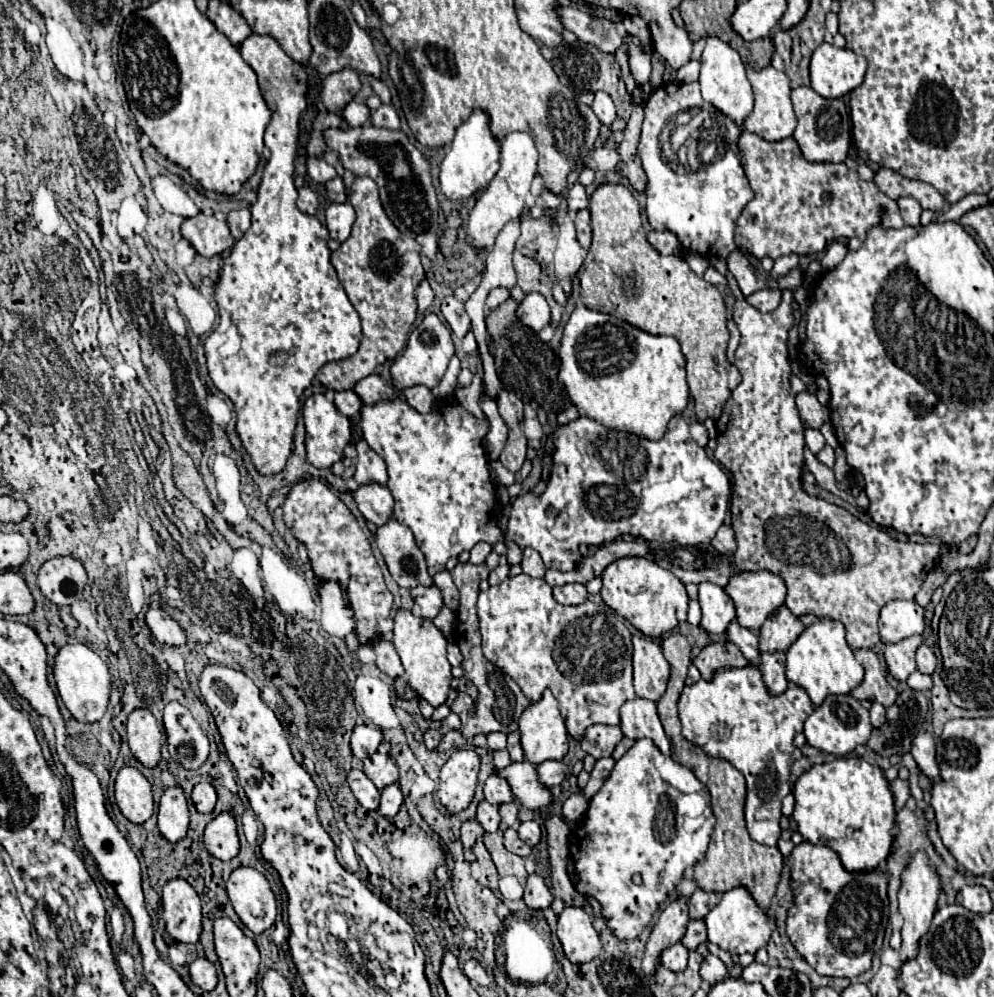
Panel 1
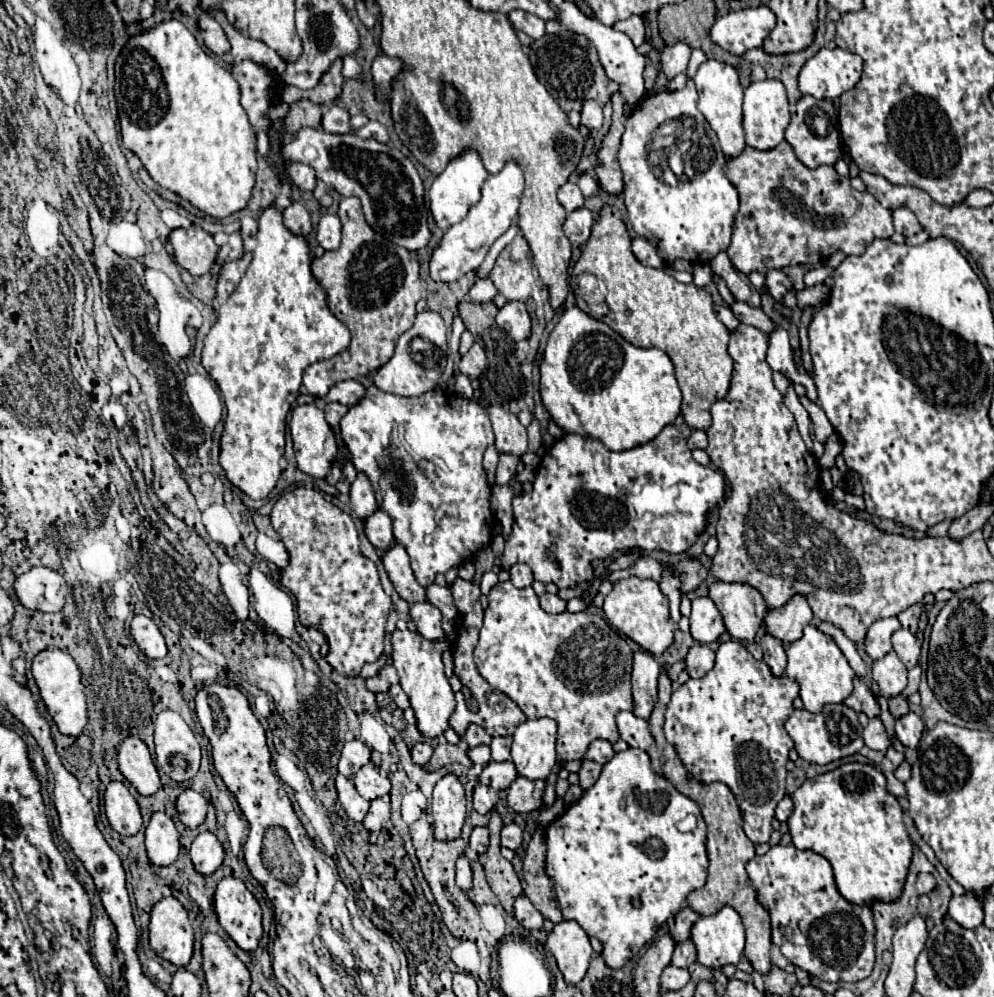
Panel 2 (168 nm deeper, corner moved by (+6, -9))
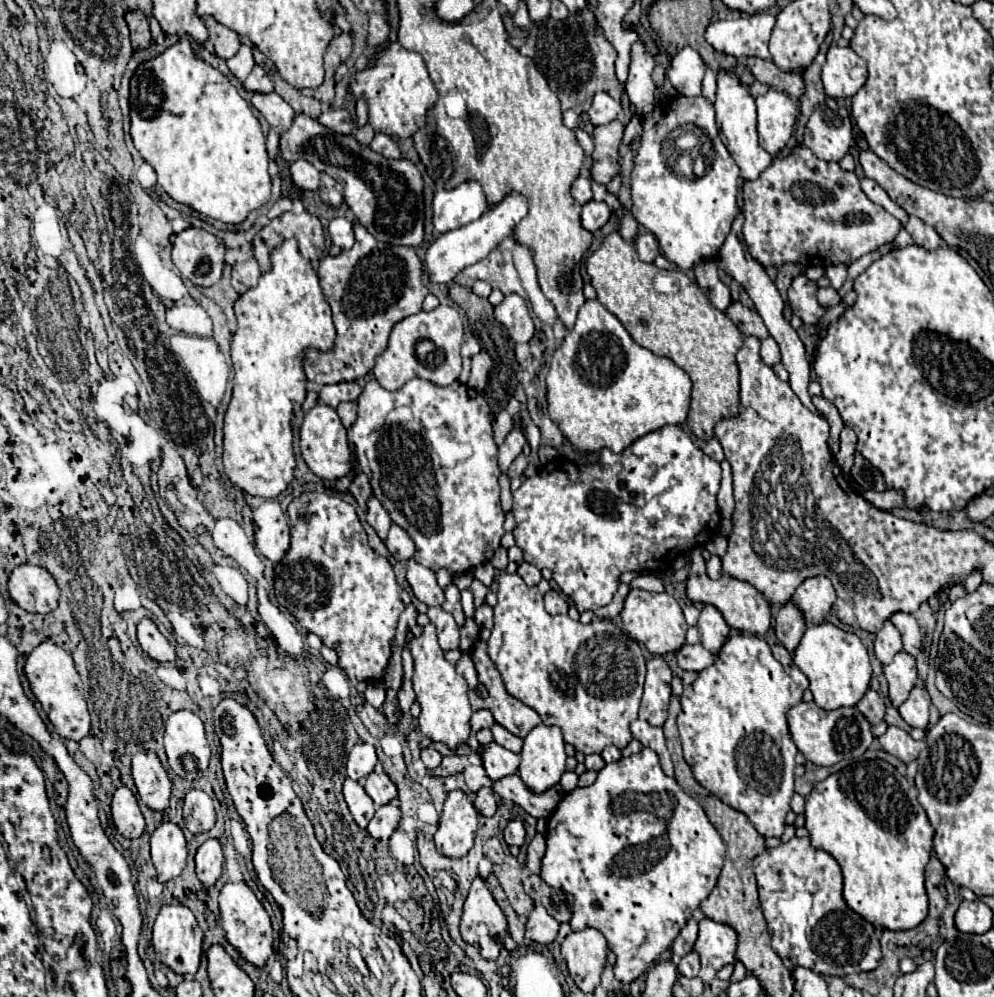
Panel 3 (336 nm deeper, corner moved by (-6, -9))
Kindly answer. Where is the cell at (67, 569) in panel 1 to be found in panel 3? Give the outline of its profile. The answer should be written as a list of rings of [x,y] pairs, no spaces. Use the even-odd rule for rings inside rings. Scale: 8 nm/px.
[[[32,564],[16,566],[10,576],[8,590],[12,600],[28,612],[48,614],[58,608],[60,588],[54,576],[40,566]]]

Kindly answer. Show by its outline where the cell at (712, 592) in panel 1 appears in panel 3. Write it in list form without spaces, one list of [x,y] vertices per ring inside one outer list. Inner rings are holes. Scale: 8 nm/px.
[[[706,604],[702,608],[702,614],[698,618],[696,628],[700,630],[700,638],[702,638],[704,648],[708,648],[714,654],[720,652],[720,648],[728,640],[728,632],[730,632],[730,626],[726,624],[720,610],[710,606],[710,604]]]

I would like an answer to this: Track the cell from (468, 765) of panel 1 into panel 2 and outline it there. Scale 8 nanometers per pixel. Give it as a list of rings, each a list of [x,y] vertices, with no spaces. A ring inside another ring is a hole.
[[[454,774],[444,776],[434,786],[432,818],[436,840],[454,840],[460,836],[466,818],[466,794]]]

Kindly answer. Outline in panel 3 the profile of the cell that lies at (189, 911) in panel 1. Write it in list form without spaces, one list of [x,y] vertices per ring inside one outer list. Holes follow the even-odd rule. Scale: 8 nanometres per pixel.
[[[168,904],[162,906],[154,930],[152,930],[152,946],[158,960],[170,966],[178,974],[196,974],[202,958],[202,930],[196,922],[194,912],[182,904]]]

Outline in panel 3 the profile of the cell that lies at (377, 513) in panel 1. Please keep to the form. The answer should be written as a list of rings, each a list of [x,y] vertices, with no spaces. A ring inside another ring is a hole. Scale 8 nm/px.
[[[392,524],[392,526],[390,526],[390,532],[388,532],[384,544],[386,544],[386,548],[390,550],[390,554],[392,554],[396,560],[400,560],[400,562],[410,560],[410,558],[414,556],[414,552],[416,552],[412,538],[410,538],[398,524]]]

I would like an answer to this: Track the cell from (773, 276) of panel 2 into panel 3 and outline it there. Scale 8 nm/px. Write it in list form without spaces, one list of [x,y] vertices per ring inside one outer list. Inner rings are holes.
[[[796,276],[788,290],[792,312],[802,318],[804,324],[816,324],[824,314],[824,308],[816,300],[816,286],[806,276]]]

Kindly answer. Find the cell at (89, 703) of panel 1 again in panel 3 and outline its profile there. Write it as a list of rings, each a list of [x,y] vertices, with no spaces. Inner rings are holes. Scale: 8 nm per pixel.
[[[44,642],[32,650],[32,654],[26,660],[24,672],[30,680],[34,696],[40,700],[44,712],[48,714],[48,720],[52,722],[54,730],[68,740],[80,742],[90,732],[90,712],[84,698],[84,686],[80,680],[78,670],[74,668],[74,660],[70,652],[64,648]]]

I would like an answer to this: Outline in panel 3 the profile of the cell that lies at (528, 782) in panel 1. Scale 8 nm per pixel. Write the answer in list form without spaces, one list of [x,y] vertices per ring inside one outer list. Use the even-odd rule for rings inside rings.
[[[470,736],[466,744],[472,746],[472,748],[476,748],[476,750],[480,752],[480,758],[482,758],[482,762],[484,762],[484,768],[486,768],[488,776],[490,776],[494,782],[500,780],[500,778],[504,778],[504,776],[510,776],[510,774],[516,774],[516,772],[518,772],[520,756],[514,754],[514,752],[510,752],[510,750],[506,750],[506,748],[502,748],[502,746],[498,746],[496,742],[492,742],[490,746],[482,748],[482,746]]]

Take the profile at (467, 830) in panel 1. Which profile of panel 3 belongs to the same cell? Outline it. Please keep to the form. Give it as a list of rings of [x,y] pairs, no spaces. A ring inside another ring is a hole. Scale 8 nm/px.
[[[480,876],[472,880],[468,898],[464,902],[460,932],[468,944],[474,944],[480,948],[484,958],[488,960],[498,958],[504,936],[508,934],[506,916],[502,914],[484,878]]]

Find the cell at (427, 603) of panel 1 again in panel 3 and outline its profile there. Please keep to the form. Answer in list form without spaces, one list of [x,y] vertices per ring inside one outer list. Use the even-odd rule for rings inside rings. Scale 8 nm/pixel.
[[[428,608],[428,618],[436,626],[438,632],[438,642],[442,650],[454,650],[458,648],[460,634],[458,634],[458,624],[452,620],[452,614],[444,612],[442,608]]]

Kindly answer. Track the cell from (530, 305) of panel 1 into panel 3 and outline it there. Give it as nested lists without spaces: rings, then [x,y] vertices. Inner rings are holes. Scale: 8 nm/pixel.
[[[508,294],[502,304],[494,306],[494,316],[502,322],[516,342],[530,342],[534,336],[534,322],[528,310],[528,302],[518,294]]]

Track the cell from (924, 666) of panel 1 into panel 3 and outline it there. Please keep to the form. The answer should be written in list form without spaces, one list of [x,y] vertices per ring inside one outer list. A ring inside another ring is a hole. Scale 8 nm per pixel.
[[[894,614],[890,618],[890,622],[898,628],[898,632],[902,634],[902,642],[904,642],[904,650],[910,654],[910,656],[916,656],[922,648],[922,634],[920,634],[920,628],[918,628],[918,622],[910,616],[910,614]]]

